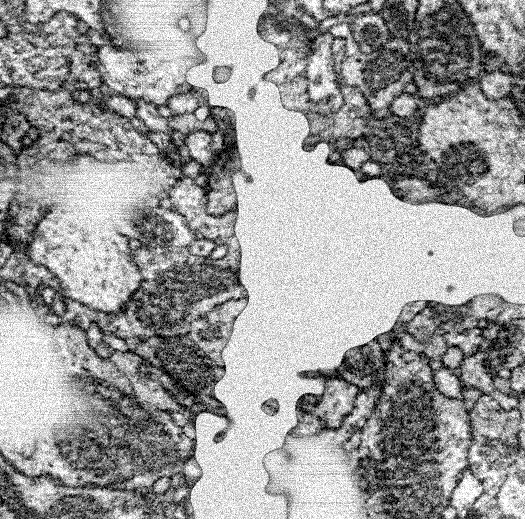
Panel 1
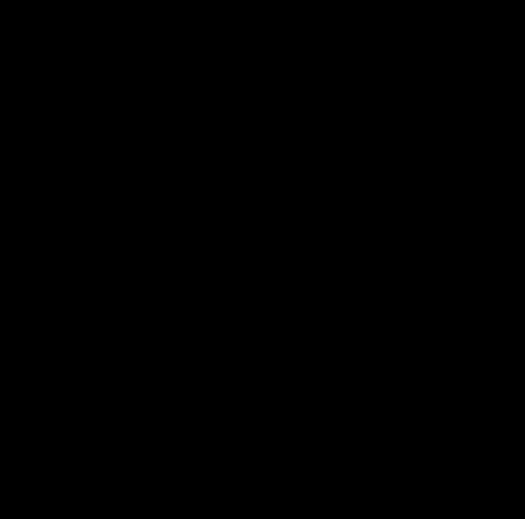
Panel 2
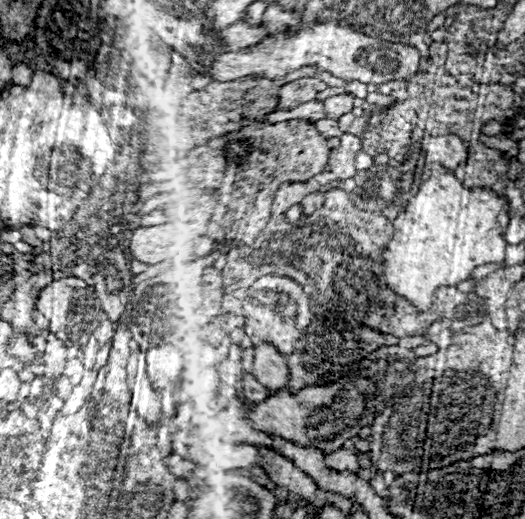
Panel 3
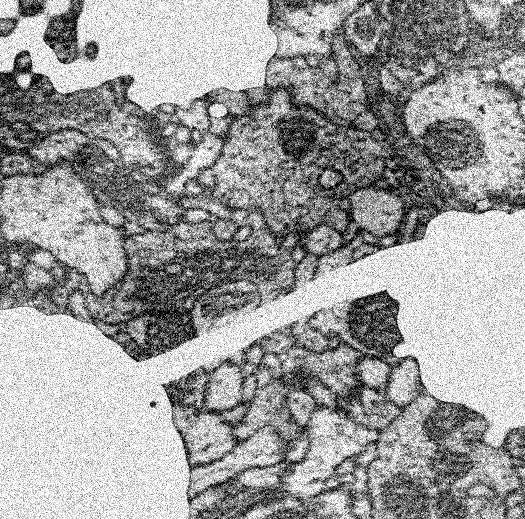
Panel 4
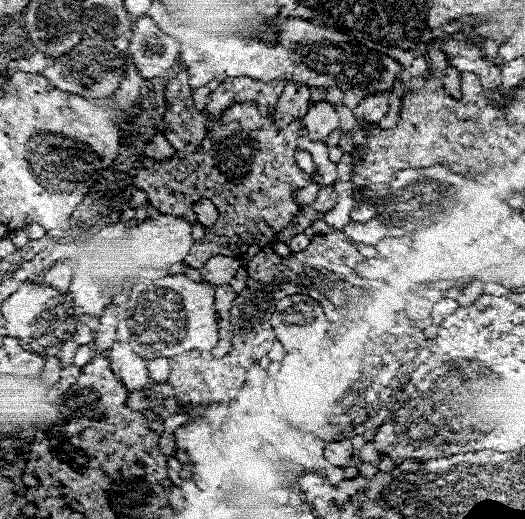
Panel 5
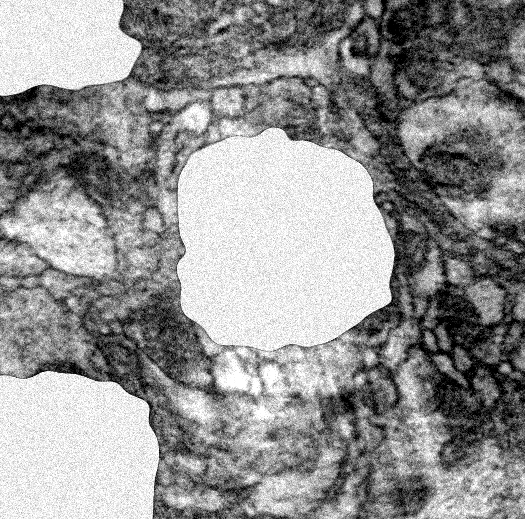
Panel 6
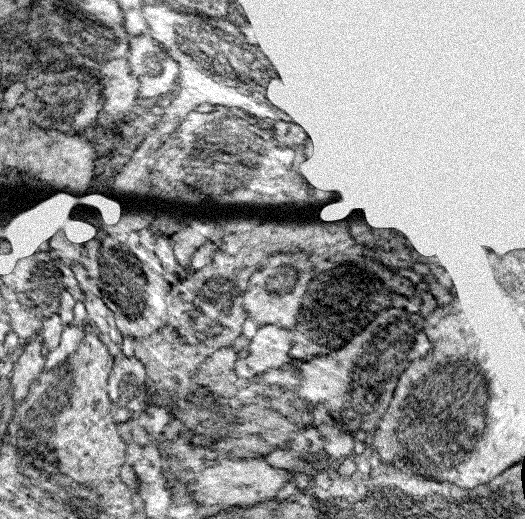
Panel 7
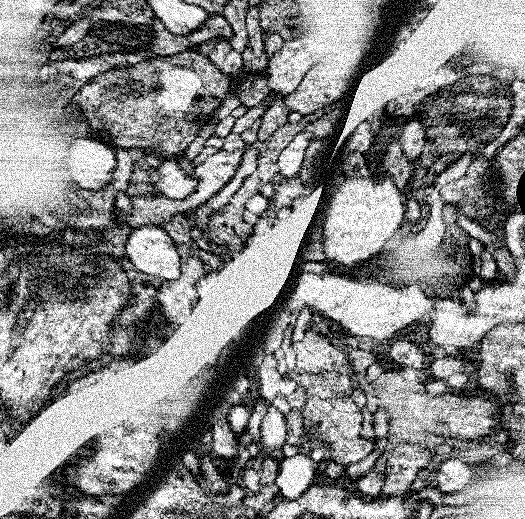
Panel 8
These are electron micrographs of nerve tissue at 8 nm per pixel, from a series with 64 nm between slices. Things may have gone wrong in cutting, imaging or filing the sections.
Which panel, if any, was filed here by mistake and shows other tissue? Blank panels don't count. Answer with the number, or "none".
8

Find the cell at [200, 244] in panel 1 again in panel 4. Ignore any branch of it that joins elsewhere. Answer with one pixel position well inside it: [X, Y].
[225, 230]

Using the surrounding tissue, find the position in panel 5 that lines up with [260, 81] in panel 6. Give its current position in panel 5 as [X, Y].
[265, 77]

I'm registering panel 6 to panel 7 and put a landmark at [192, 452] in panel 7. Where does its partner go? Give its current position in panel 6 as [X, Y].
[318, 463]

